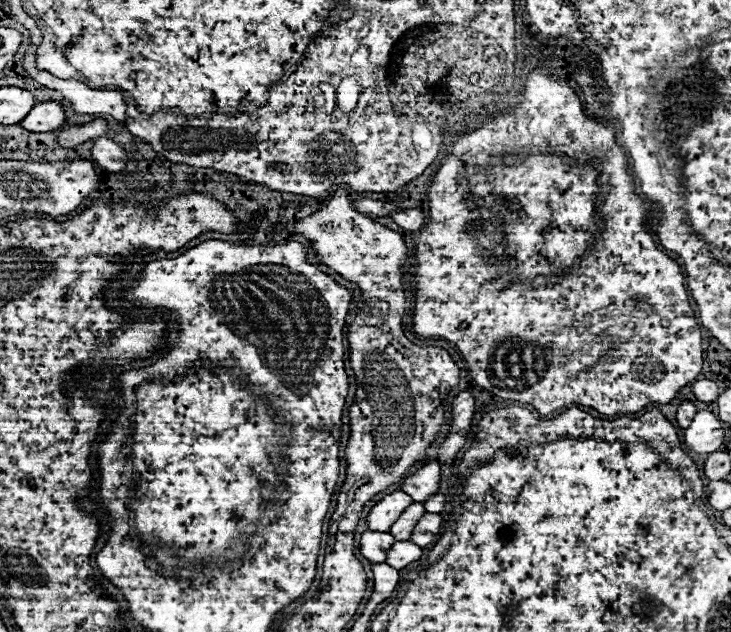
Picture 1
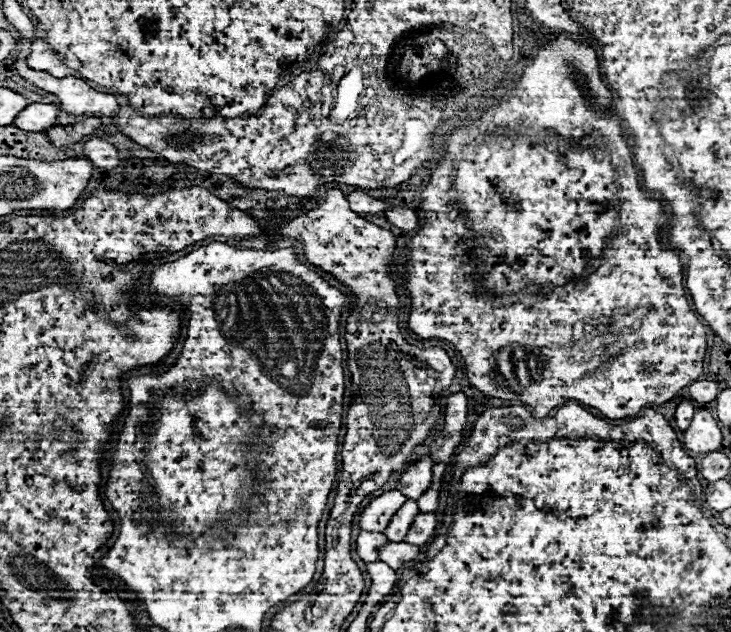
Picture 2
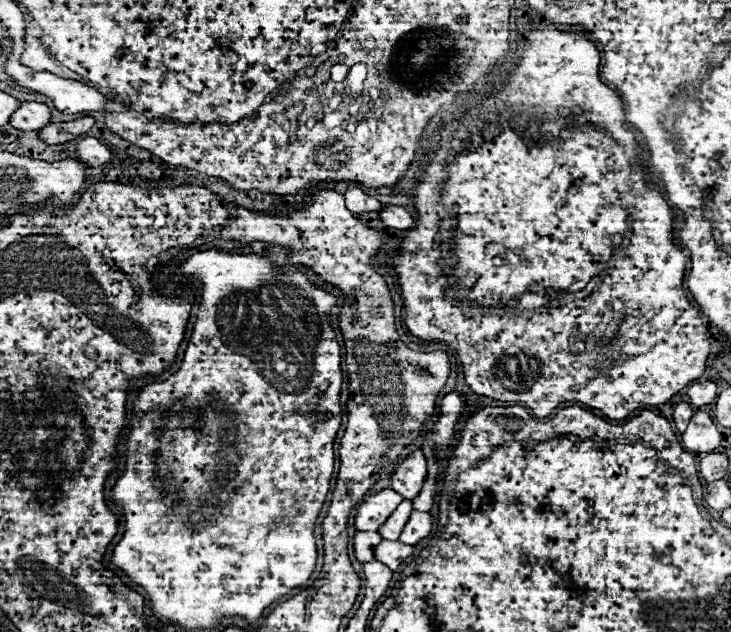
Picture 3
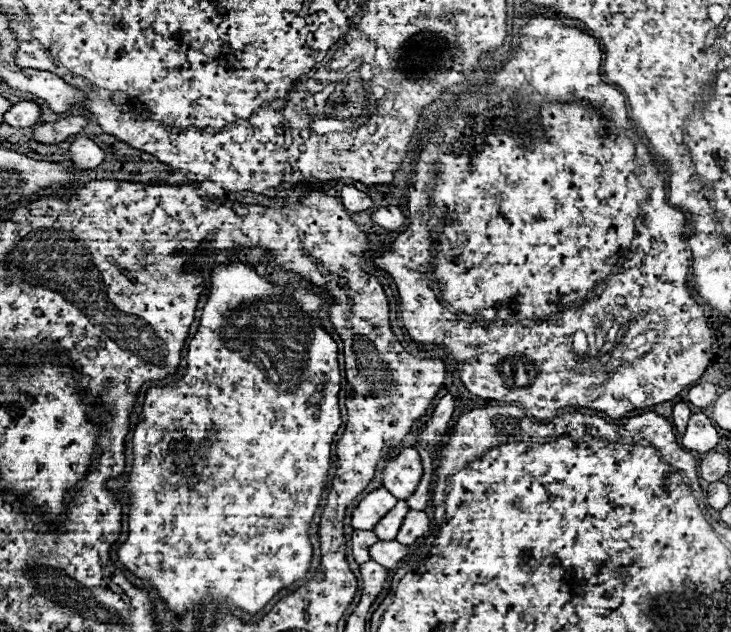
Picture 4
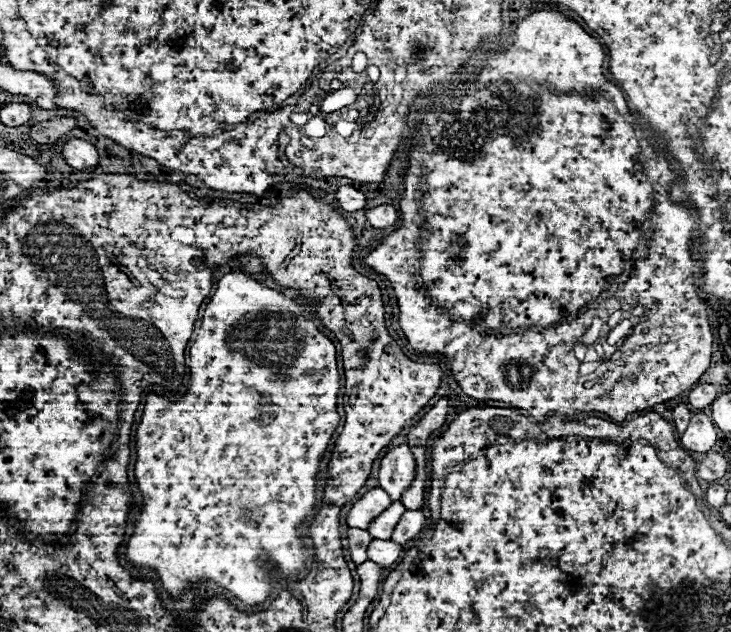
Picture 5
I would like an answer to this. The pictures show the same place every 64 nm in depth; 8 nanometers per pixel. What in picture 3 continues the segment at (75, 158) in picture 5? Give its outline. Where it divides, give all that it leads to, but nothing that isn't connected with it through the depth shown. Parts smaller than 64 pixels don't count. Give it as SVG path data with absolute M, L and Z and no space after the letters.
M84 138L80 144L78 144L78 160L86 162L88 166L92 168L98 168L98 166L104 166L112 160L112 152L108 150L106 144L102 144L100 140L96 138Z

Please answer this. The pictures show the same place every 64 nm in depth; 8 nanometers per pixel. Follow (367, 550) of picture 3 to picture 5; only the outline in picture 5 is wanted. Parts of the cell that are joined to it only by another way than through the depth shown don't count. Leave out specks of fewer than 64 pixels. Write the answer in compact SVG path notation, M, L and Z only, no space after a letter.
M350 528L350 530L348 530L348 540L350 540L352 560L354 560L356 564L366 562L366 560L368 560L366 548L370 546L370 540L372 540L370 532L368 532L368 530L364 532L364 530L358 530L358 528Z

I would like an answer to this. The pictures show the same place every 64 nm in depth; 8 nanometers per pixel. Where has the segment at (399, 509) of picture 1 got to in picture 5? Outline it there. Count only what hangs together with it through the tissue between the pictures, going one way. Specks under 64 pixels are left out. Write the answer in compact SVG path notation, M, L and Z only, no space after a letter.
M372 488L370 492L366 492L350 510L348 514L348 526L350 528L362 528L366 530L370 526L370 522L380 516L388 506L392 504L390 496L386 496L386 492L382 488Z

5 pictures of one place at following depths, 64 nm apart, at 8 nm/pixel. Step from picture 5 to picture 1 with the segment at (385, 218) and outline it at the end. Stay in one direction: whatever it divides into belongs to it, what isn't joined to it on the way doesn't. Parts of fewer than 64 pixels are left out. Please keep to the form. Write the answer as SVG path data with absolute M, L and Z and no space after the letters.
M410 208L410 210L404 210L404 212L394 212L394 222L404 228L406 232L418 232L422 230L424 226L424 212L418 210L418 208Z

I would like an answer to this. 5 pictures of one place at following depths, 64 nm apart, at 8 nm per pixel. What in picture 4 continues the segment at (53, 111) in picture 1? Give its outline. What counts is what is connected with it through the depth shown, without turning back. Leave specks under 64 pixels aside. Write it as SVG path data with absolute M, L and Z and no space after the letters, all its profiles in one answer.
M18 102L4 114L4 122L14 128L34 128L42 124L42 106L36 102Z

